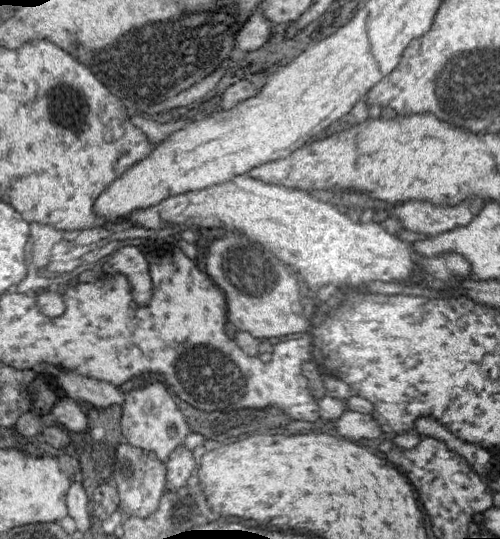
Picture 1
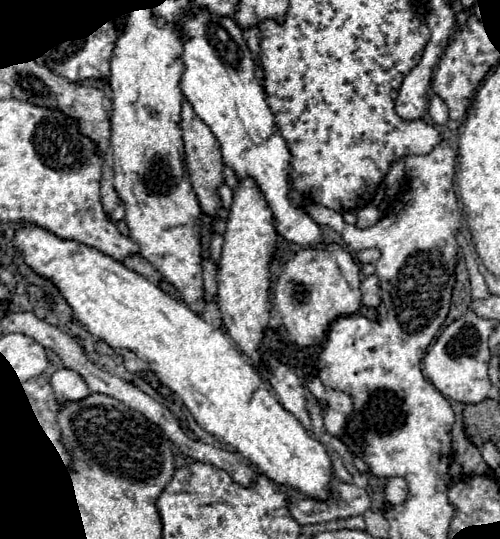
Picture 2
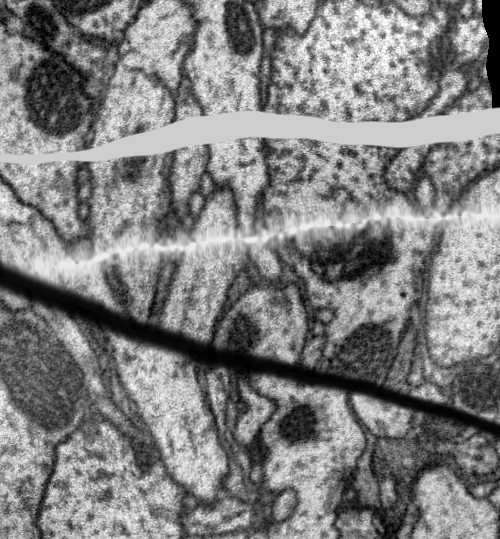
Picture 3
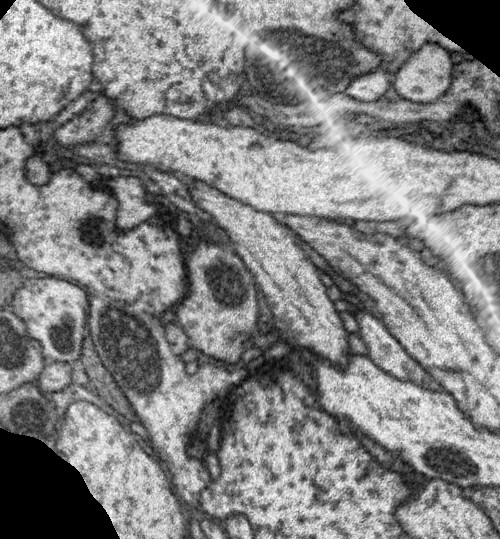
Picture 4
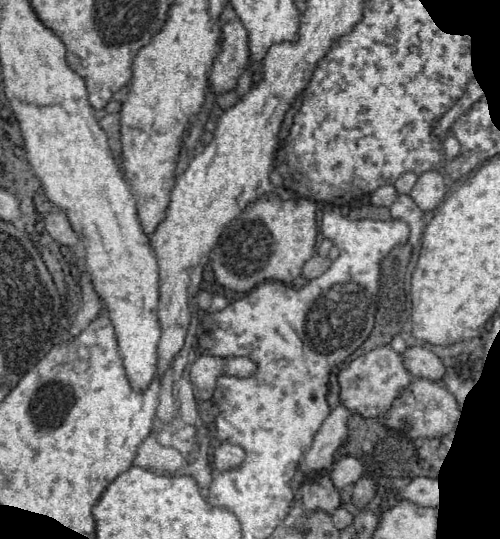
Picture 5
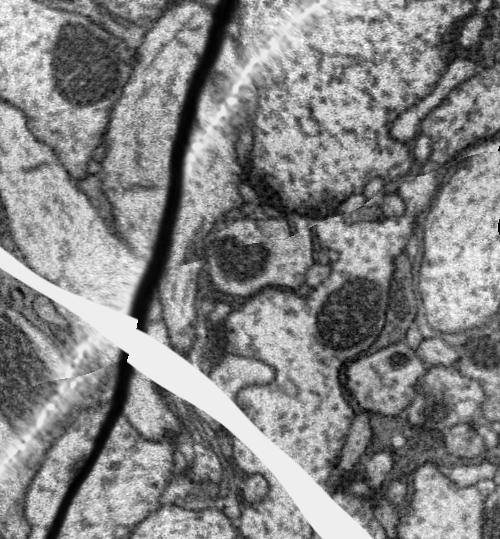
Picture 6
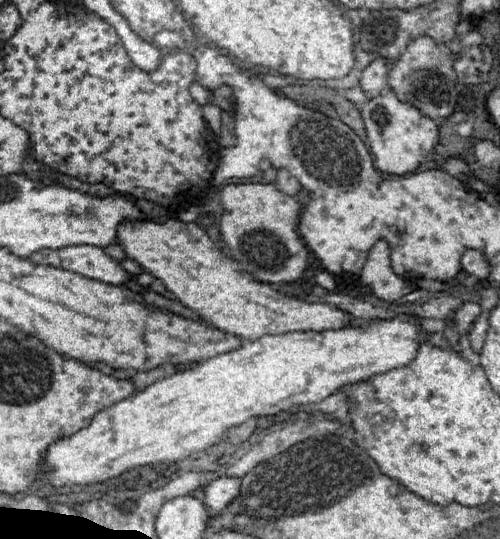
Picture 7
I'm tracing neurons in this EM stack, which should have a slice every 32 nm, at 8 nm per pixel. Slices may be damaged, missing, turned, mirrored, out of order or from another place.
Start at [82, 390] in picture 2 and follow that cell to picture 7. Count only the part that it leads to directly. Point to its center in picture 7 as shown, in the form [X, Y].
[218, 493]

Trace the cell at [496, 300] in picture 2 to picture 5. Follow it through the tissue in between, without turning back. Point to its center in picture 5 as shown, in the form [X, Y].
[423, 364]

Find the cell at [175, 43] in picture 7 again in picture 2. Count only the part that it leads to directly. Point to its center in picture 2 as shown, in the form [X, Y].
[437, 109]

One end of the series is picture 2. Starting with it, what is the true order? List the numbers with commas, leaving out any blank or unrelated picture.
2, 3, 4, 7, 6, 1, 5

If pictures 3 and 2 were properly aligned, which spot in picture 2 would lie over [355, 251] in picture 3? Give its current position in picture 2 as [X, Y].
[383, 194]

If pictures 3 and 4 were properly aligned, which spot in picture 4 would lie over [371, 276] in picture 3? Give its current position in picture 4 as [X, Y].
[190, 424]

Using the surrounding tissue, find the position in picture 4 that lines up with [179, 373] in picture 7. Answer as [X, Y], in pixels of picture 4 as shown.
[355, 219]

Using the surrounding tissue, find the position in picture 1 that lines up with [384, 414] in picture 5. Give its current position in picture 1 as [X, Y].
[128, 444]

